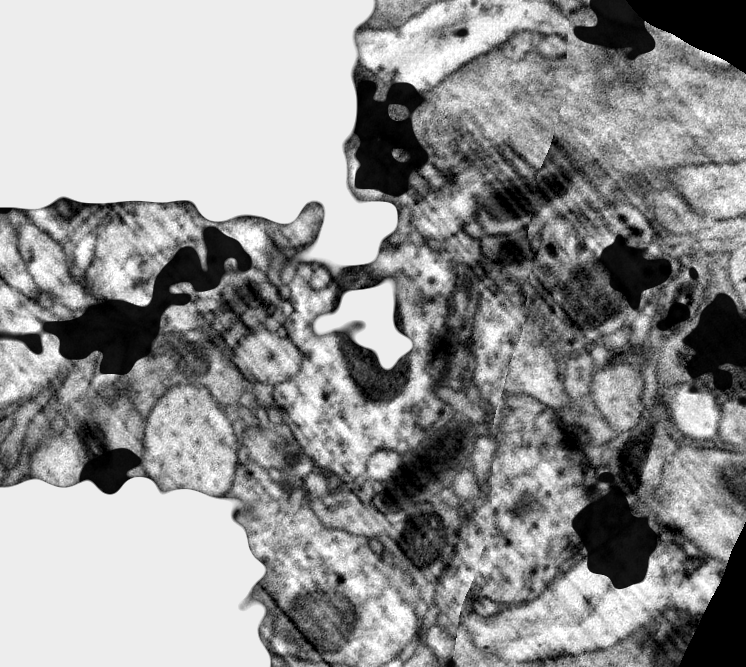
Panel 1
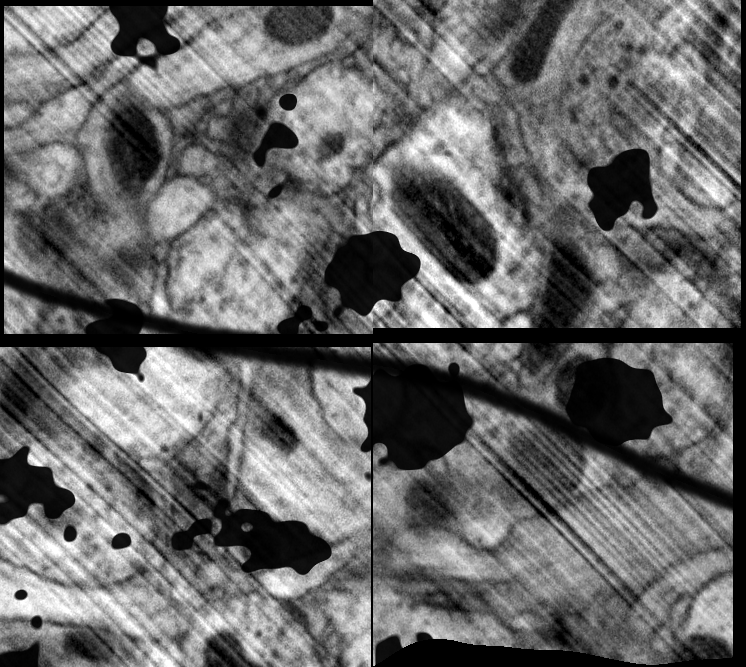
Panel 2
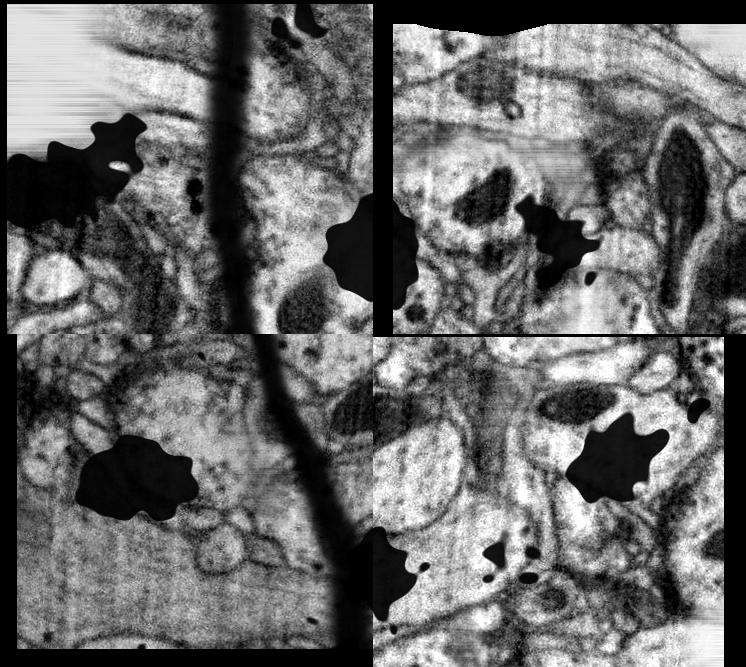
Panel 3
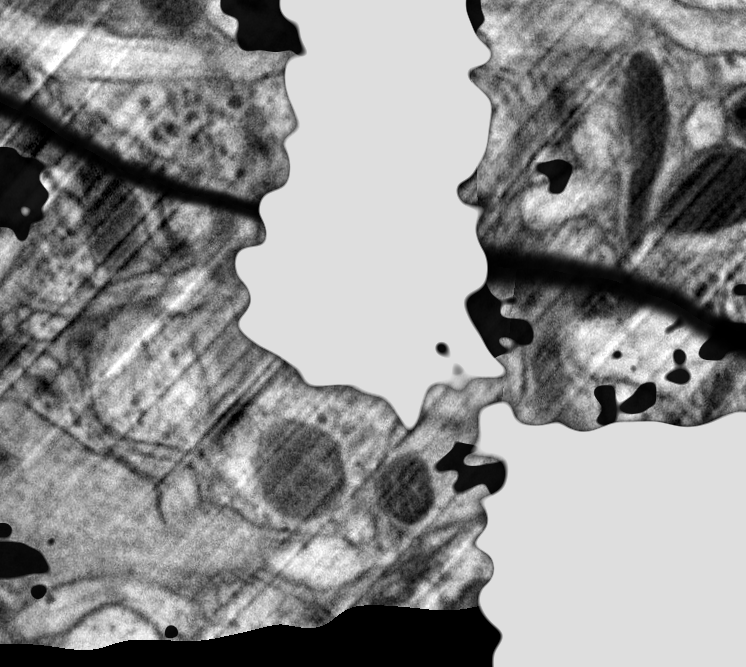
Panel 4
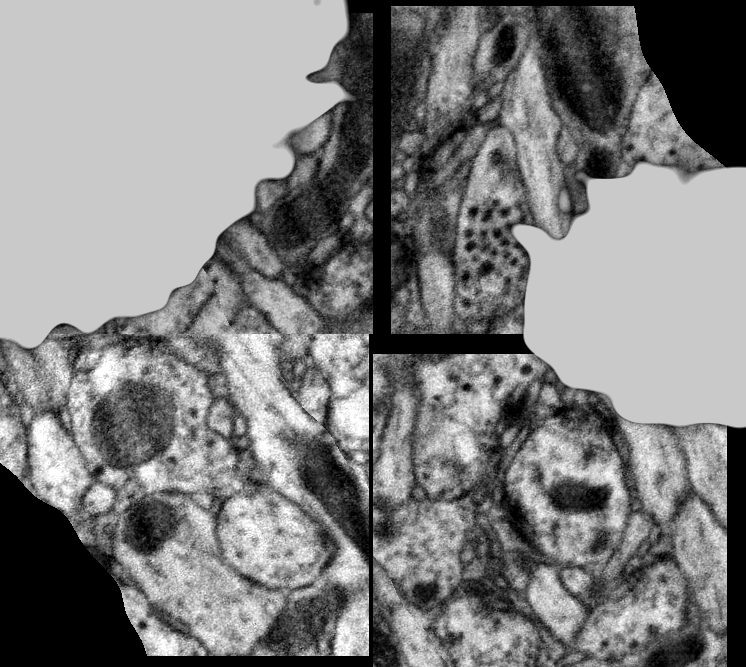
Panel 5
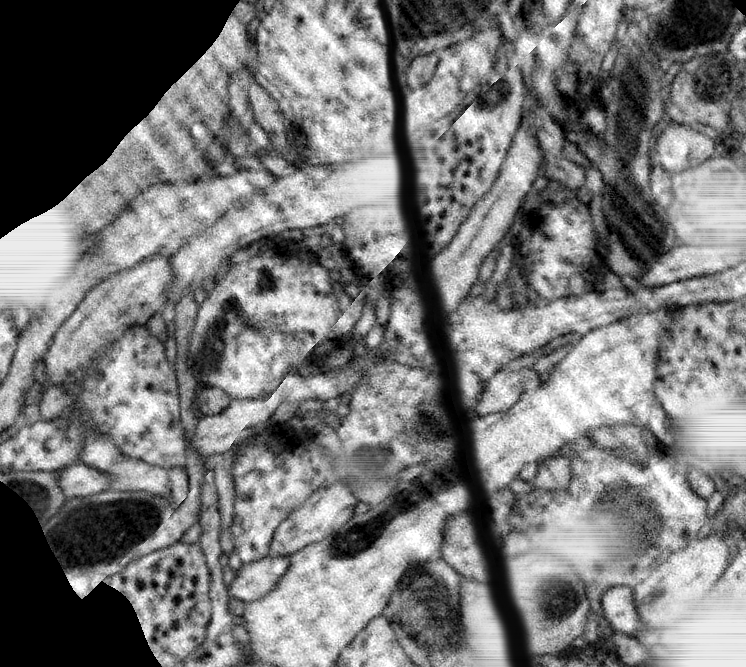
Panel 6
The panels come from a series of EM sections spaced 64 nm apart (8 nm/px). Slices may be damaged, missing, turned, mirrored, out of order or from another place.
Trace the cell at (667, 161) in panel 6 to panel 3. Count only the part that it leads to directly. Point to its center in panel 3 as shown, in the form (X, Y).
(52, 277)

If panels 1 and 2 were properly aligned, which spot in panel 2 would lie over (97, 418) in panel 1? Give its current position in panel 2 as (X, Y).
(265, 405)

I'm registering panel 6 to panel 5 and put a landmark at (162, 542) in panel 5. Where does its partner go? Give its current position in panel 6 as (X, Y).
(532, 606)

